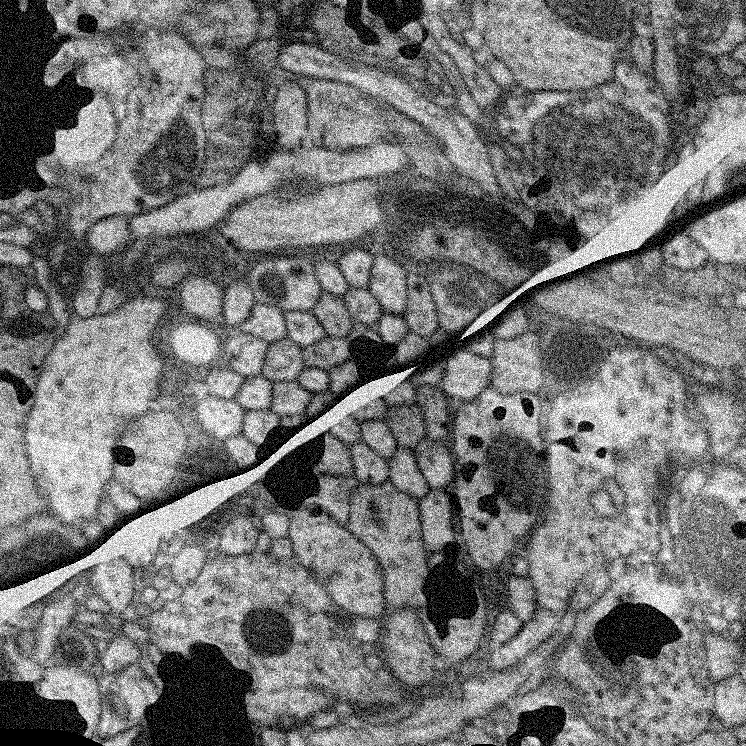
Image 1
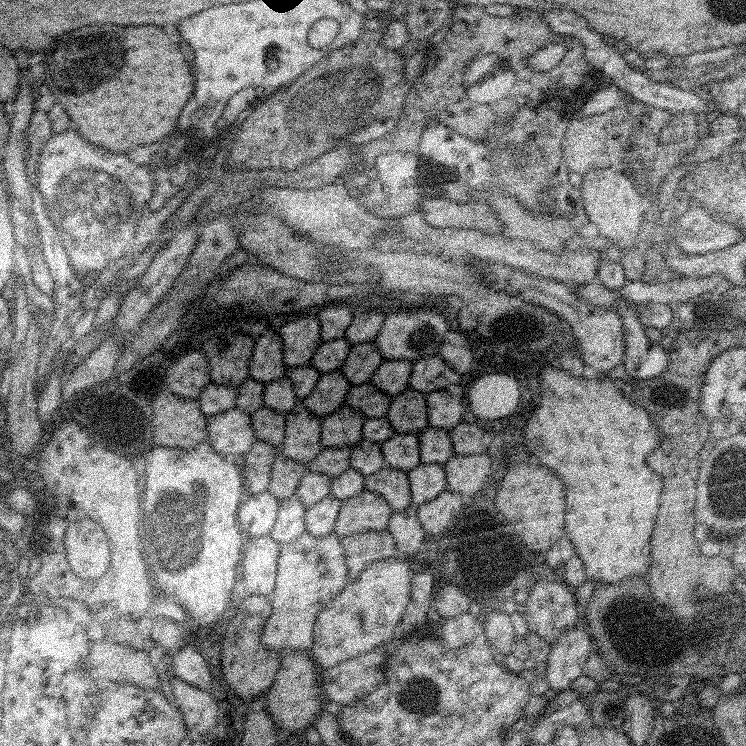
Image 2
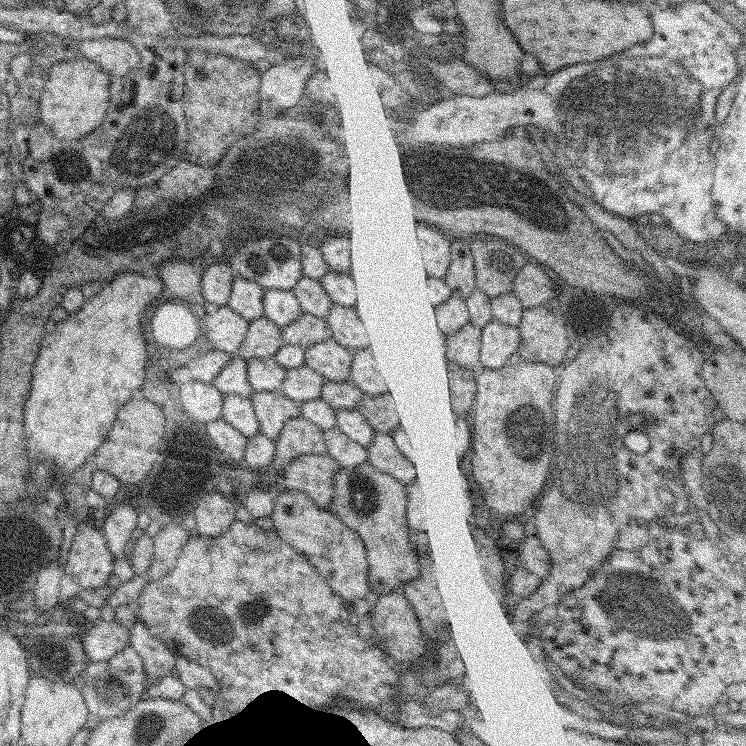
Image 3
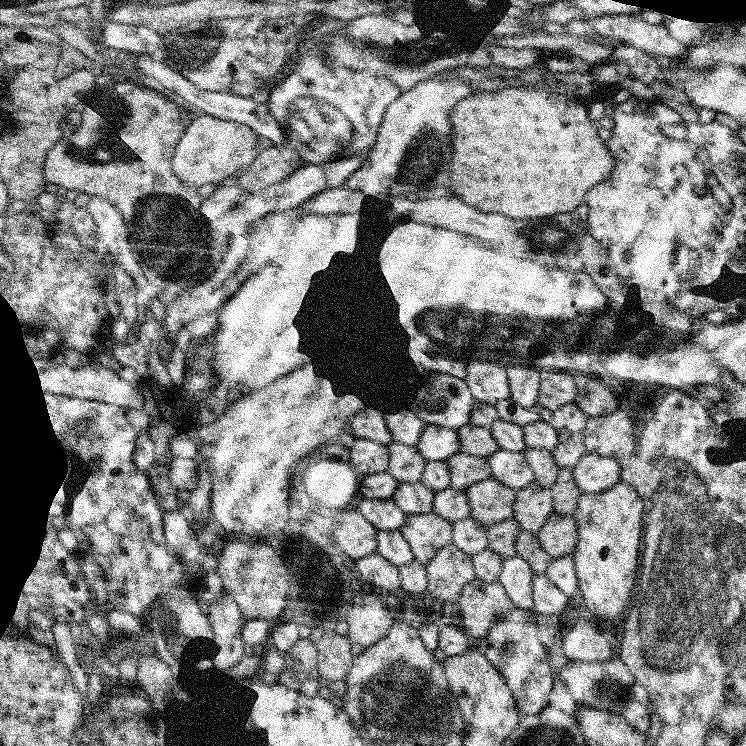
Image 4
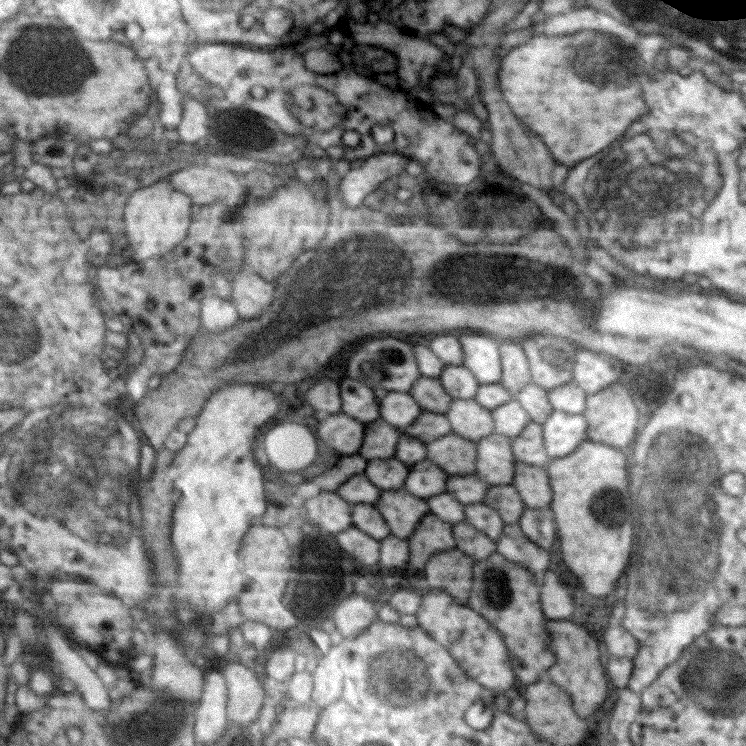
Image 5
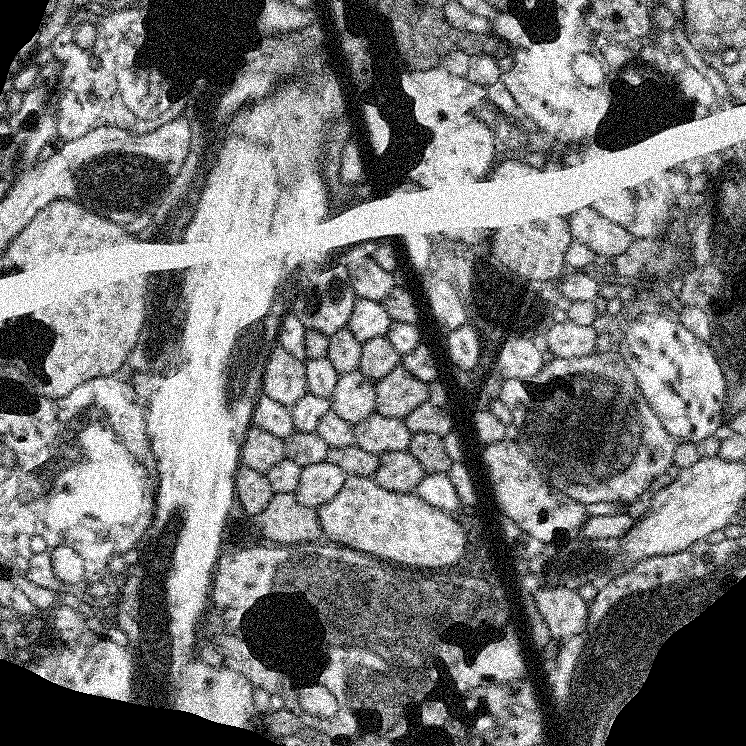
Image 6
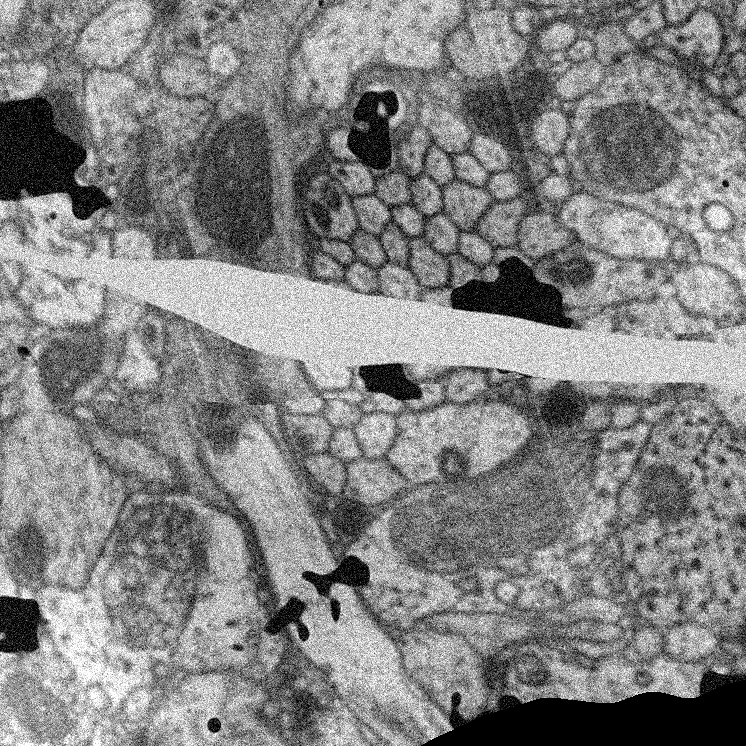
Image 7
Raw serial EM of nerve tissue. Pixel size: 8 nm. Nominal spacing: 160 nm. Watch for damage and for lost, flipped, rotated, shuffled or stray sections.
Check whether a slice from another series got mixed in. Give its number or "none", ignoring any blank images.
none

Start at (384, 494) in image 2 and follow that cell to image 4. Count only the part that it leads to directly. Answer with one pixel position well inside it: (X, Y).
(428, 533)

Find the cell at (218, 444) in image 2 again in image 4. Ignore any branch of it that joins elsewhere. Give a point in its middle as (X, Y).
(595, 473)

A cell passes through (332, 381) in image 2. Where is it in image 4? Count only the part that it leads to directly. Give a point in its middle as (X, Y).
(512, 469)

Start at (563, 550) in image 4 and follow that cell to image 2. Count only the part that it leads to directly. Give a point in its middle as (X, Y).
(256, 465)

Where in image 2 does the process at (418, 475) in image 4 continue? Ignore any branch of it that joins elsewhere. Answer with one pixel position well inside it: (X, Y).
(407, 413)

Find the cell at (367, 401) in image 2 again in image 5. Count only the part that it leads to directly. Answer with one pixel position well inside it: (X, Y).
(429, 425)

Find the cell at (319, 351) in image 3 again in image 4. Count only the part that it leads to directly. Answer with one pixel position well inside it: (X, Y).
(492, 502)

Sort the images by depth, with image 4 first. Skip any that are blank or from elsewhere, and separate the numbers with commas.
4, 6, 7, 5, 3, 1, 2

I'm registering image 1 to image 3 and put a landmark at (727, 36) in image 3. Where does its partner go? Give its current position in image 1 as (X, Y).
(692, 81)

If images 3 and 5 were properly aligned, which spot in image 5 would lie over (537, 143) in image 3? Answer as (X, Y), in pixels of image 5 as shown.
(570, 230)

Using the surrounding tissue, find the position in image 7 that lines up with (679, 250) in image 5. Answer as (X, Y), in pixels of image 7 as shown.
(228, 578)

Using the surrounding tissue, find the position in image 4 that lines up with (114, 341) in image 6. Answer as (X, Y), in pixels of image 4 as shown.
(550, 191)

